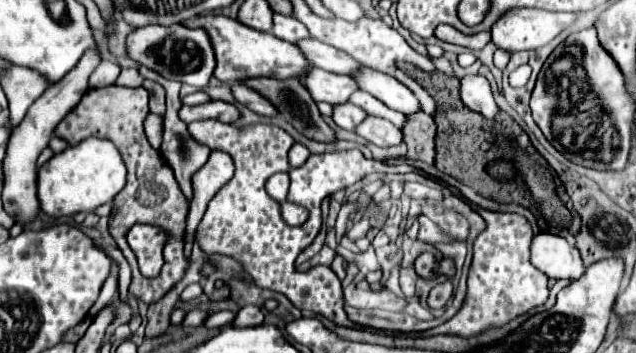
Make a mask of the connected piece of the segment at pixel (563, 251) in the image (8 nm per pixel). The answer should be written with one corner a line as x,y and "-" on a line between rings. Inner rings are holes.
552,233
534,235
530,261
550,279
580,279
586,269
580,251
564,237

